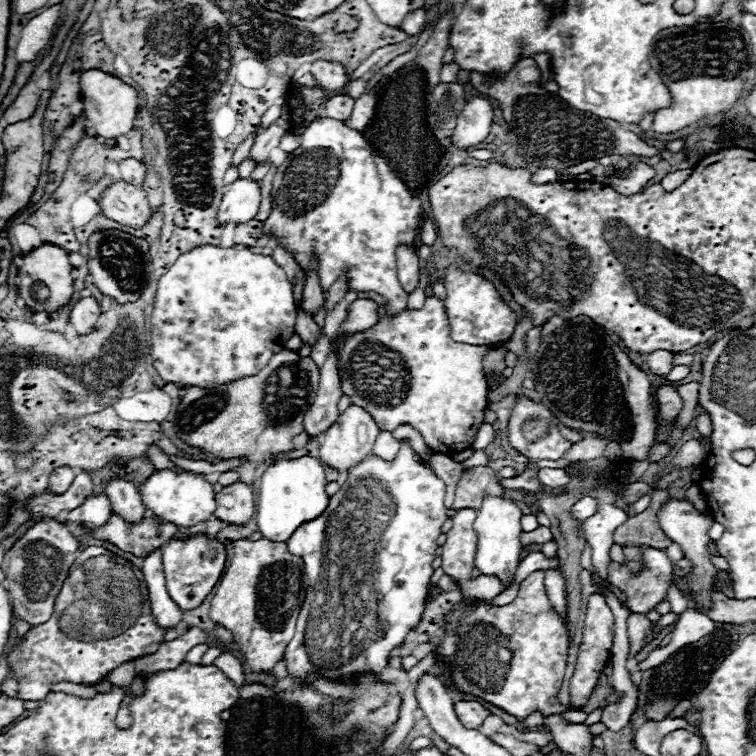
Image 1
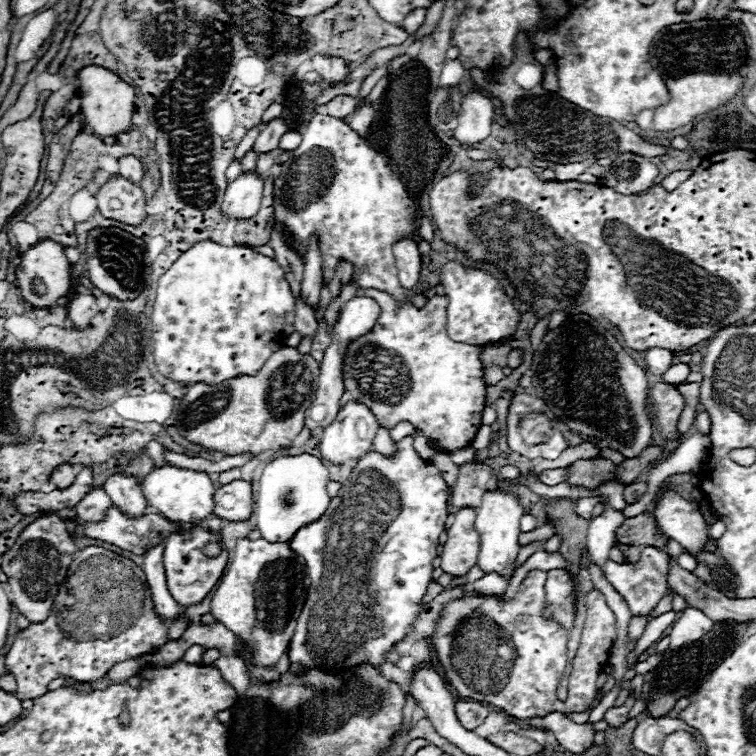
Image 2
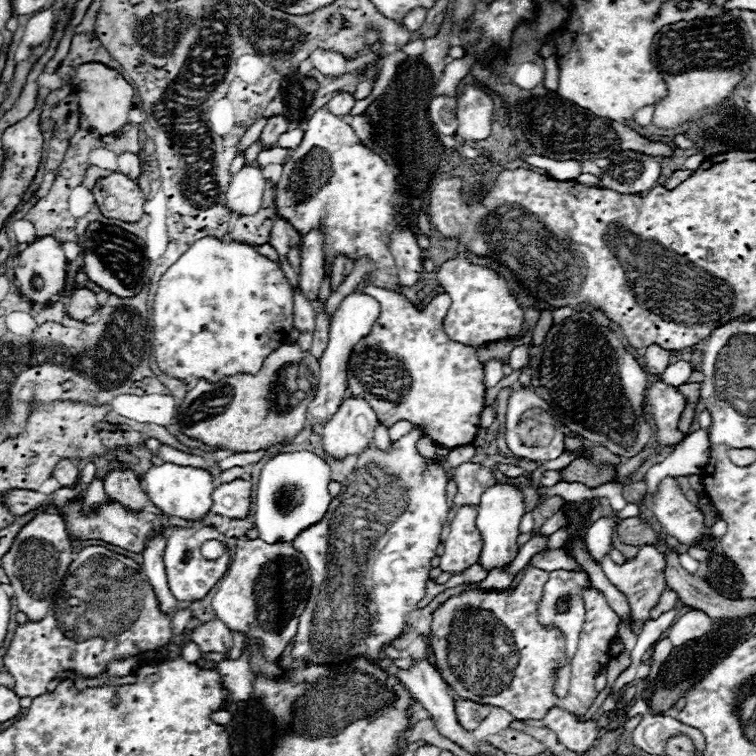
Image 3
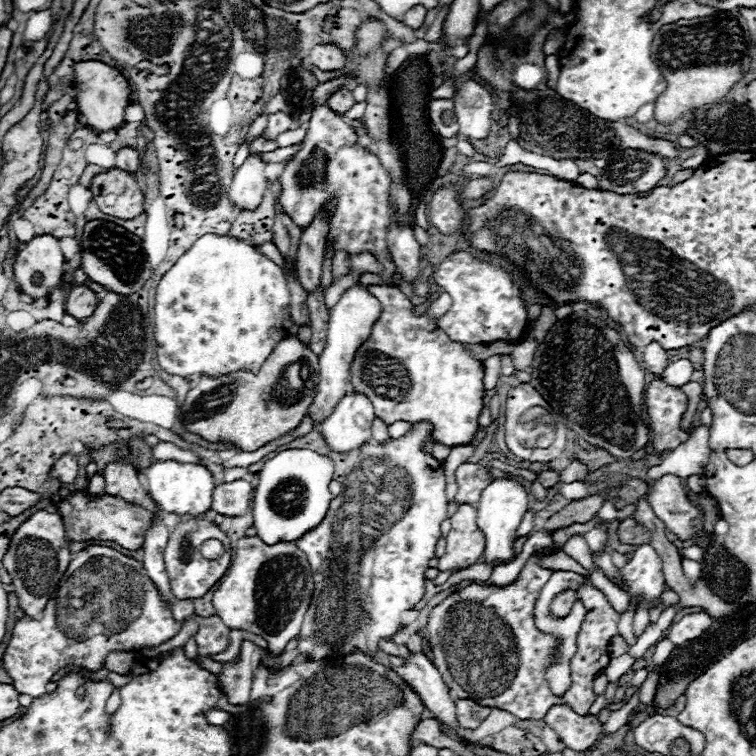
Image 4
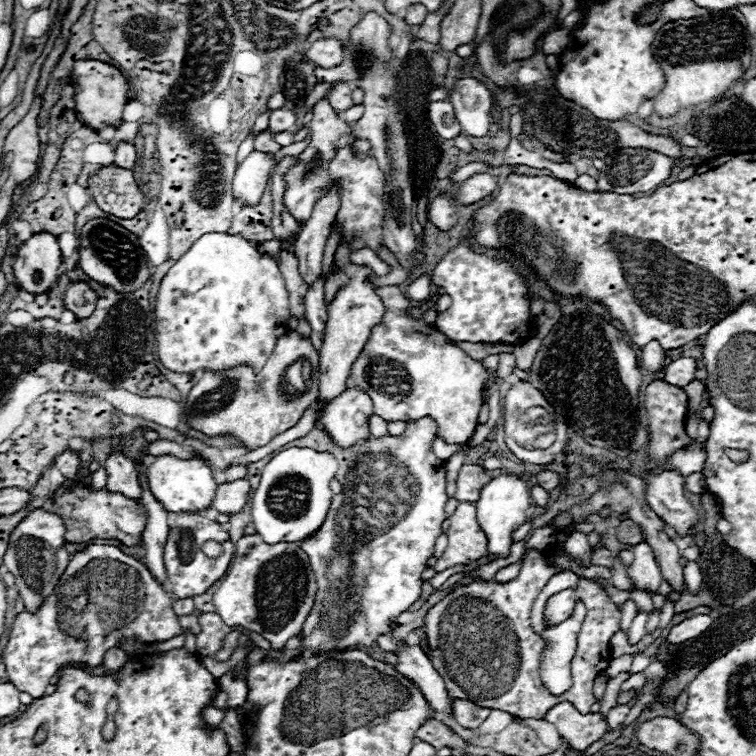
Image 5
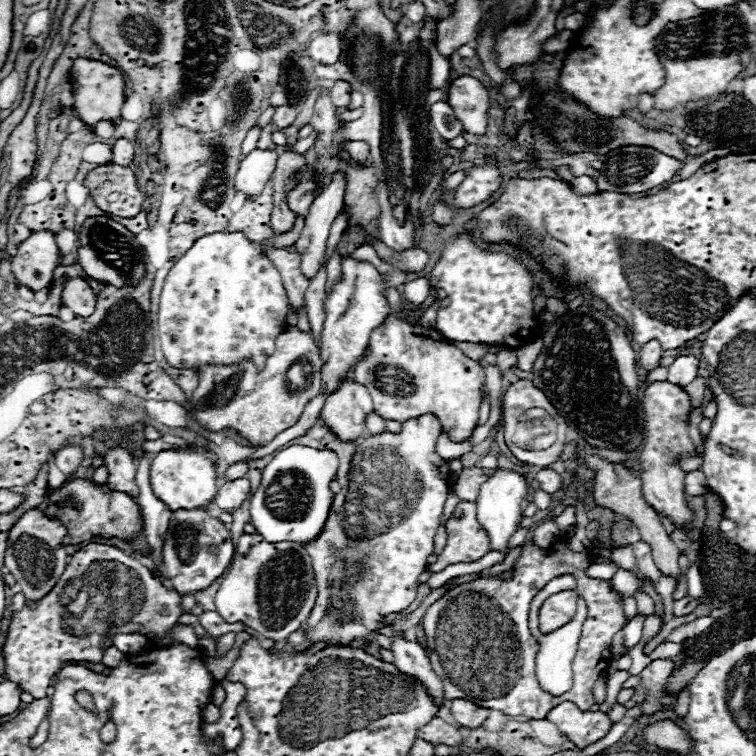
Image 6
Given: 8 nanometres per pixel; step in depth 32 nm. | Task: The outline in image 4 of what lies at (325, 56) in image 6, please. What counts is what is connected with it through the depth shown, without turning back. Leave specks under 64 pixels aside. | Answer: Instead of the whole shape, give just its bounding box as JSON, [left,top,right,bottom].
[308,44,344,70]

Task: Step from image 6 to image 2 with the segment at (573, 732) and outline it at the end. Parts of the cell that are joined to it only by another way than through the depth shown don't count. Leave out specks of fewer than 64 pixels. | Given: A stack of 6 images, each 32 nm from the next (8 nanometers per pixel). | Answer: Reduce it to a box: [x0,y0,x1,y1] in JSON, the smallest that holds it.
[540,712,596,754]

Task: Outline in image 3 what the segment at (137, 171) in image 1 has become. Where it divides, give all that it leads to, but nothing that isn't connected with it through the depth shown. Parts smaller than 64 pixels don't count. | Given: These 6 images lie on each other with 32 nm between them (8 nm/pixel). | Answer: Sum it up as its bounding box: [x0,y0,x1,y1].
[118,152,140,180]

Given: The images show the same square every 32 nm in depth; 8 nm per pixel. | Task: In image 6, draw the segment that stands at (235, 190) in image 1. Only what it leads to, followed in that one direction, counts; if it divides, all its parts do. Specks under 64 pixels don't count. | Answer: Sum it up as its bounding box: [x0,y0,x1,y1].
[236,150,278,196]

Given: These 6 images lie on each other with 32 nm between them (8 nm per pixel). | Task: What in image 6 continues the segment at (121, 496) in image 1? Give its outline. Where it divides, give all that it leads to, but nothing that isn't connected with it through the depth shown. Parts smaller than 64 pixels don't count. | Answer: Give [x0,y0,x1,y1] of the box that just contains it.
[104,446,138,498]

